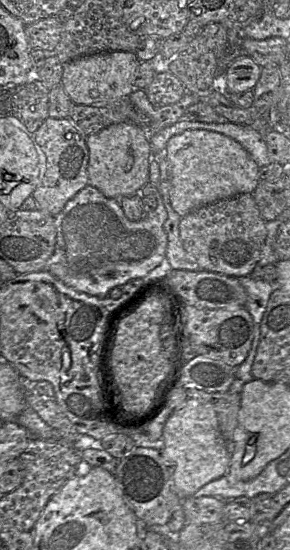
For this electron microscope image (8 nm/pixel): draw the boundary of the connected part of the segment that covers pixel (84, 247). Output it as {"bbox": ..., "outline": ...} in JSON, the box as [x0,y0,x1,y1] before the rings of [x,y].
{"bbox":[45,121,270,299],"outline":[[[181,121],[165,127],[149,138],[153,157],[155,154],[159,155],[160,157],[159,170],[160,177],[162,179],[160,184],[161,193],[159,191],[159,186],[156,186],[158,194],[155,196],[157,199],[157,206],[155,209],[149,213],[146,213],[142,219],[138,221],[131,221],[125,216],[118,199],[108,198],[104,196],[97,188],[89,184],[86,185],[67,201],[60,213],[54,216],[54,225],[56,229],[55,249],[53,254],[47,260],[45,270],[52,273],[55,277],[75,290],[84,292],[91,296],[96,296],[100,299],[108,296],[109,291],[114,287],[122,286],[132,279],[145,277],[151,270],[163,263],[165,258],[167,265],[171,269],[204,271],[186,253],[179,233],[179,224],[182,217],[176,213],[169,201],[172,171],[167,161],[166,150],[164,148],[172,136],[180,134],[186,130],[208,130],[223,134],[238,142],[256,162],[259,168],[265,167],[270,163],[264,136],[249,126],[225,121],[217,123]]]}

